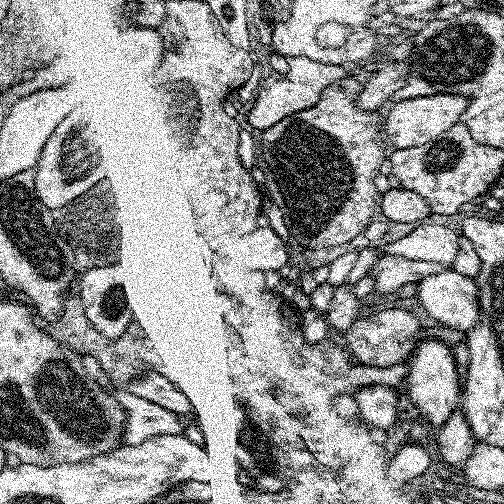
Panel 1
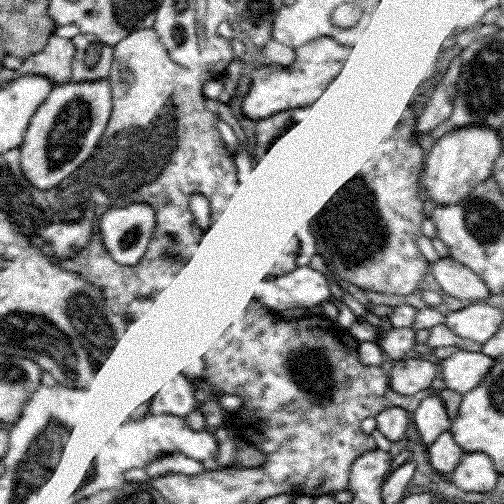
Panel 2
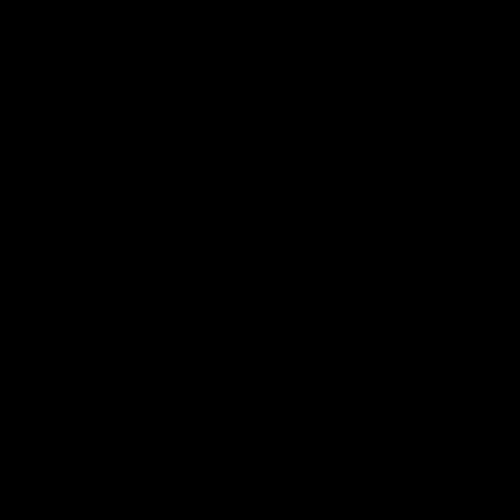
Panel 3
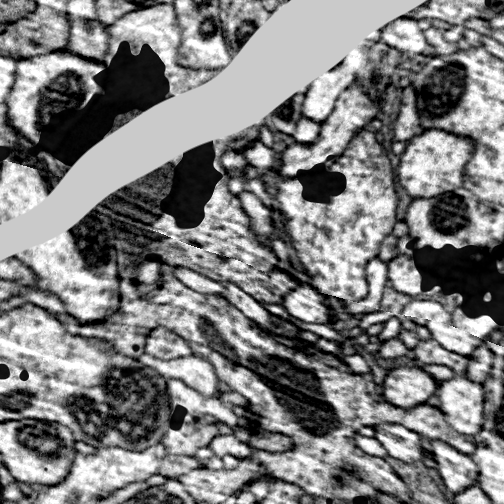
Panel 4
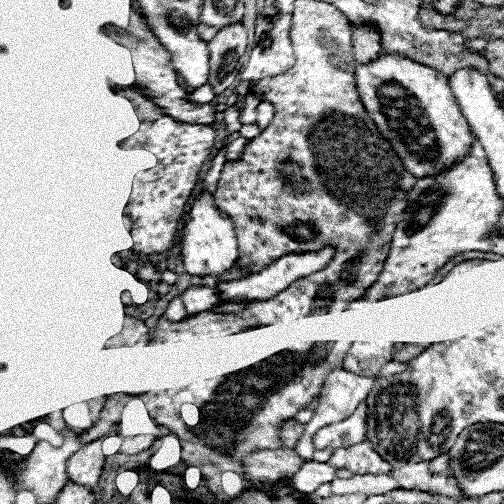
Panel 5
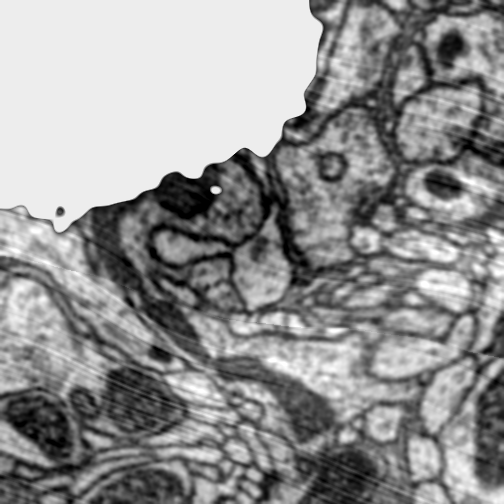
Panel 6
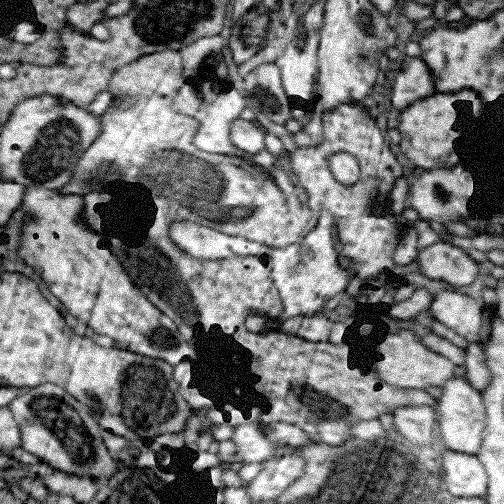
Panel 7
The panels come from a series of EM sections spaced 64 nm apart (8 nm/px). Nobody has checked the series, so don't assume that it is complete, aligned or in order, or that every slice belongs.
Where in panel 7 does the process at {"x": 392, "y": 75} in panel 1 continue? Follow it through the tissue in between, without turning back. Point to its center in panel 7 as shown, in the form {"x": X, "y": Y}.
{"x": 415, "y": 82}

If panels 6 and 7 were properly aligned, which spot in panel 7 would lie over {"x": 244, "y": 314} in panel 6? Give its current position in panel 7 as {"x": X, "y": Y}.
{"x": 283, "y": 313}

